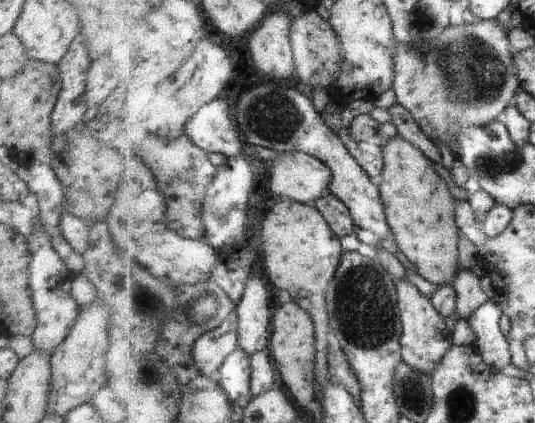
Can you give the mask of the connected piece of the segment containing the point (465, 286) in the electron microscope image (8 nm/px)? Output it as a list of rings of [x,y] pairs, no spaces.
[[[470,269],[459,272],[454,288],[458,292],[457,317],[468,322],[478,312],[478,308],[482,308],[490,300],[484,288],[480,286],[480,278]]]

